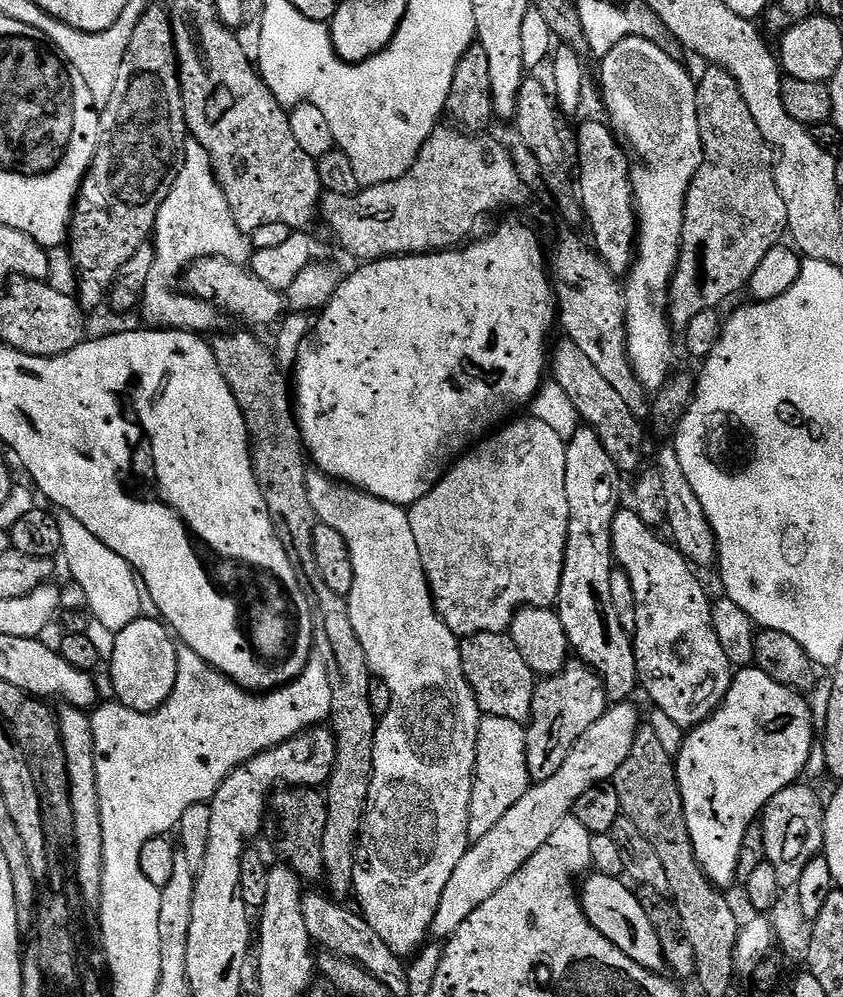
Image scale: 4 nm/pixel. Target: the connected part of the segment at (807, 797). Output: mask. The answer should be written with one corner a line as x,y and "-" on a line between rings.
797,782
782,789
765,806
762,819
762,838
766,842
764,859
778,874
781,889
792,890
800,883
802,870
813,857
821,855
824,846
824,810
826,804
812,788

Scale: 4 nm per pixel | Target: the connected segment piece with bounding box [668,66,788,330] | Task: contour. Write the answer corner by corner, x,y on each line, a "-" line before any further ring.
705,67
704,77
699,77
696,85
696,101
698,102
698,126
700,137
704,147
704,161
700,163
698,174
688,191
688,197
684,203
684,225
682,226
682,238
680,239
680,260
676,264
676,272
672,275
672,286
668,291
668,319
676,330
683,330
694,314
702,314
702,310
711,308
719,309
735,292
744,292
749,287
751,276
762,263
772,247
779,245
785,239
788,232
788,215
786,214
786,202
782,202
782,194
776,185
776,169
774,167
774,153
769,148
762,130
758,130
758,122
754,122
754,114
750,114
750,106
746,106
746,98
742,98
742,90
738,90
738,82
730,75
726,68

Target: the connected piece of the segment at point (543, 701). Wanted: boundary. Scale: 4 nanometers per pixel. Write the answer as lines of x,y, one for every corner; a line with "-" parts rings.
579,662
564,665
564,671
543,677
537,683
532,714
526,725
526,766
532,782
553,777
562,767
578,738
602,718
610,707
604,683
593,668

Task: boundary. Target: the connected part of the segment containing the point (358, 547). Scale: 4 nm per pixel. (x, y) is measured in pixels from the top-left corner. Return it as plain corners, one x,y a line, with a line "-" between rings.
319,470
309,471
306,488
310,494
310,506
314,510
317,521
326,526
332,526
346,538
346,546
350,550
350,558
354,562
354,586
346,597
348,601
348,614
350,626
354,628
354,634
358,634
358,642
362,642
362,650
366,652
366,662
373,677
384,683
390,690
390,710
385,716
379,717
376,726
376,737
374,738
374,774
370,782
370,794
364,807
364,821
360,824
360,839
356,849
356,865
354,866
354,878
352,879
352,891
354,900
357,900
359,911
364,920
394,950
401,958
408,955
423,942
429,939
432,919
438,908
438,902
442,896
442,890
446,888
446,882
450,882
450,874
454,874
454,866
462,862
467,854
470,841
468,839
468,815
470,814
470,798
472,797
472,779
476,773
476,743
478,742
478,730
482,713
478,702
474,698
472,688
466,682
462,670
462,658
460,657
460,640
442,622
442,618
436,615
436,604
432,600
432,591
428,585
428,579
422,566
422,554
418,554
418,542
414,542
414,530
410,530
410,518
407,511
401,505
391,504
382,498
374,498
369,492
361,492
359,488
341,484
340,481
324,475

